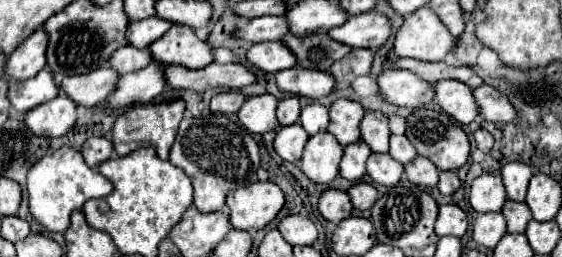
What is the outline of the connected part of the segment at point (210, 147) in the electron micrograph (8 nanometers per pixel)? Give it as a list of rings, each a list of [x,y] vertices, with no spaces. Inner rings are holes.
[[[223,114],[203,118],[183,118],[177,138],[171,146],[169,162],[185,170],[195,188],[193,206],[199,212],[217,212],[225,206],[225,196],[231,190],[257,182],[259,146],[253,136]],[[185,132],[185,134],[183,134]]]

